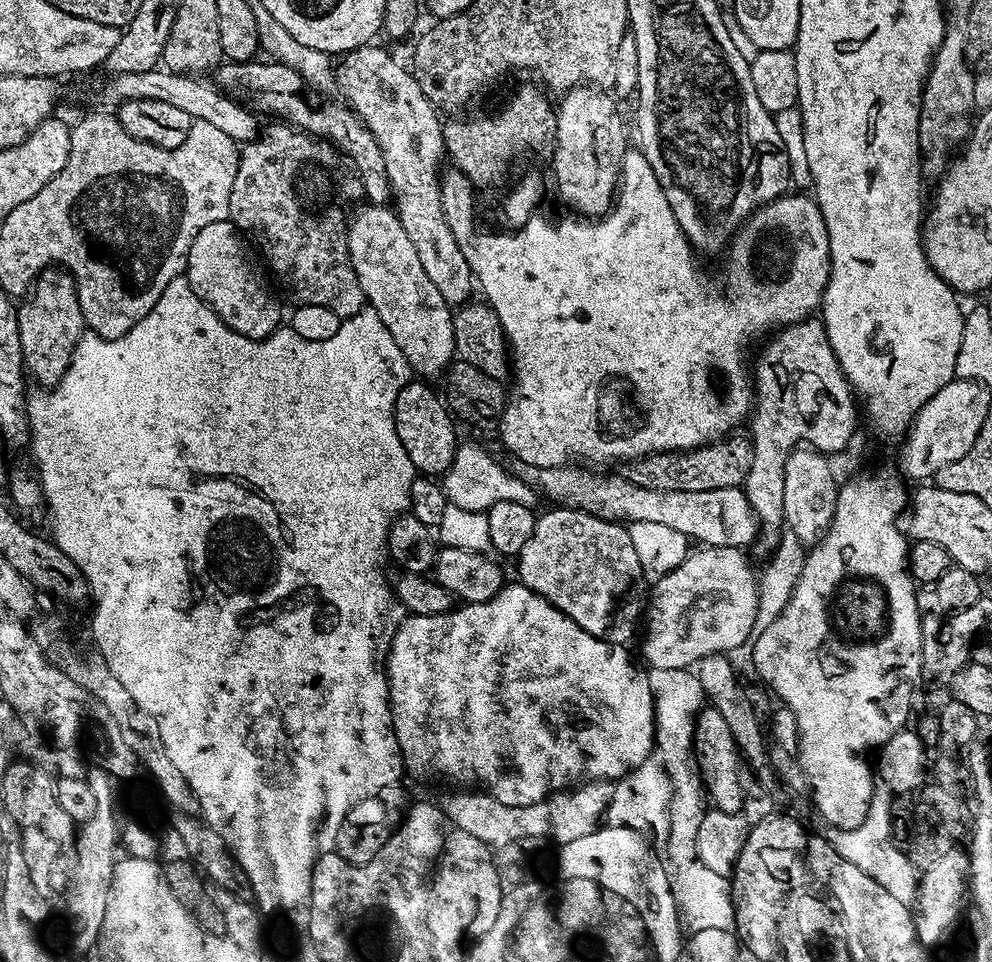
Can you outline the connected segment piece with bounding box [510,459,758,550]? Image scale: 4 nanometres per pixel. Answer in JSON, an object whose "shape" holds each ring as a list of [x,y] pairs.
{"shape":[[[513,459],[510,471],[527,484],[531,484],[541,497],[549,496],[551,503],[565,508],[579,508],[581,512],[588,512],[592,516],[600,516],[604,520],[617,522],[658,522],[678,530],[678,534],[687,536],[689,541],[697,545],[710,548],[738,548],[747,549],[747,544],[756,536],[758,521],[752,512],[743,487],[727,488],[726,490],[694,490],[693,492],[659,492],[646,490],[637,484],[631,484],[623,475],[595,476],[595,471],[585,470],[580,466],[565,466],[562,468],[539,468],[530,466],[526,462]]]}

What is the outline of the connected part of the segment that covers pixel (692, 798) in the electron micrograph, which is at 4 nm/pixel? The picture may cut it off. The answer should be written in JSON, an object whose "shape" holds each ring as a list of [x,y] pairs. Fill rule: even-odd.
{"shape":[[[648,668],[647,674],[656,711],[656,745],[642,766],[615,781],[606,820],[613,828],[649,832],[651,839],[662,849],[672,877],[676,908],[689,933],[702,930],[730,932],[738,924],[733,885],[732,888],[728,885],[729,877],[706,866],[696,845],[699,824],[706,811],[706,793],[696,761],[695,730],[696,716],[705,707],[706,697],[695,671]]]}

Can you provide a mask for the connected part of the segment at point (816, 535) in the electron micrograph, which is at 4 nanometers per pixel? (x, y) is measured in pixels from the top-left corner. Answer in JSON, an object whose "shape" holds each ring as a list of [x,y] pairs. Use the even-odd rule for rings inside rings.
{"shape":[[[797,446],[786,458],[782,474],[783,523],[796,533],[803,544],[812,544],[823,535],[832,521],[837,504],[838,479],[832,473],[827,455],[815,448]]]}

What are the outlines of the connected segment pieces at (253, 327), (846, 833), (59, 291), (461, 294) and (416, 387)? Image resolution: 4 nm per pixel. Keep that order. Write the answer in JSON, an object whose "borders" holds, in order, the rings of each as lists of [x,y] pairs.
{"borders":[[[[231,220],[210,222],[210,226],[194,238],[194,246],[190,246],[186,275],[194,294],[198,294],[204,304],[209,304],[230,330],[251,340],[265,340],[281,327],[280,304],[268,285],[265,265],[250,244],[248,249],[247,243],[249,241]]],[[[883,782],[877,783],[876,791],[872,793],[870,810],[862,826],[833,831],[830,839],[841,856],[854,862],[860,869],[866,870],[879,884],[886,886],[894,894],[894,898],[911,905],[917,899],[922,885],[922,876],[917,865],[910,862],[910,858],[894,839],[892,799],[894,799],[893,793],[889,791],[887,785]]],[[[56,266],[45,268],[17,307],[16,317],[27,375],[31,379],[33,376],[40,383],[37,385],[56,385],[71,366],[74,350],[86,331],[82,306],[78,302],[76,282],[72,278],[72,273]]],[[[365,46],[362,48],[355,48],[352,52],[343,53],[339,57],[338,63],[334,68],[334,84],[340,87],[340,92],[345,96],[343,99],[356,115],[360,117],[361,122],[369,128],[370,134],[377,139],[378,146],[381,147],[382,157],[385,158],[386,174],[389,178],[389,186],[391,188],[391,195],[394,197],[394,211],[400,217],[402,222],[402,230],[406,230],[406,238],[410,238],[410,243],[414,246],[414,251],[418,254],[418,259],[422,262],[422,266],[426,270],[426,275],[430,278],[430,282],[434,282],[434,286],[442,294],[442,298],[446,298],[446,302],[450,306],[463,306],[469,303],[468,296],[474,292],[474,277],[470,270],[470,262],[466,262],[466,254],[462,254],[462,246],[458,246],[458,238],[454,238],[454,230],[450,230],[450,222],[446,222],[446,214],[442,206],[442,198],[440,197],[440,177],[442,175],[442,163],[440,164],[440,156],[445,155],[444,151],[444,130],[442,127],[441,113],[430,102],[430,98],[426,98],[426,94],[422,94],[422,86],[418,86],[418,82],[414,78],[414,74],[407,67],[404,68],[387,52],[384,48],[376,48],[377,46]]],[[[420,378],[409,380],[406,386],[402,386],[402,390],[398,390],[392,413],[398,438],[417,473],[429,478],[440,478],[454,462],[458,439],[456,428],[452,425],[454,417],[448,411],[447,403],[438,395],[437,389],[435,392],[428,384],[431,383]]]]}

